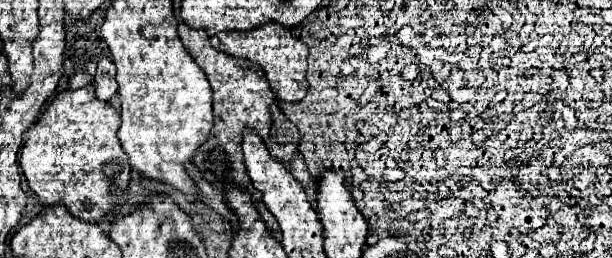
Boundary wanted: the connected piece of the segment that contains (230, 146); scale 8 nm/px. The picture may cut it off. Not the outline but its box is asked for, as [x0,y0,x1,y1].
[178,24,300,242]

